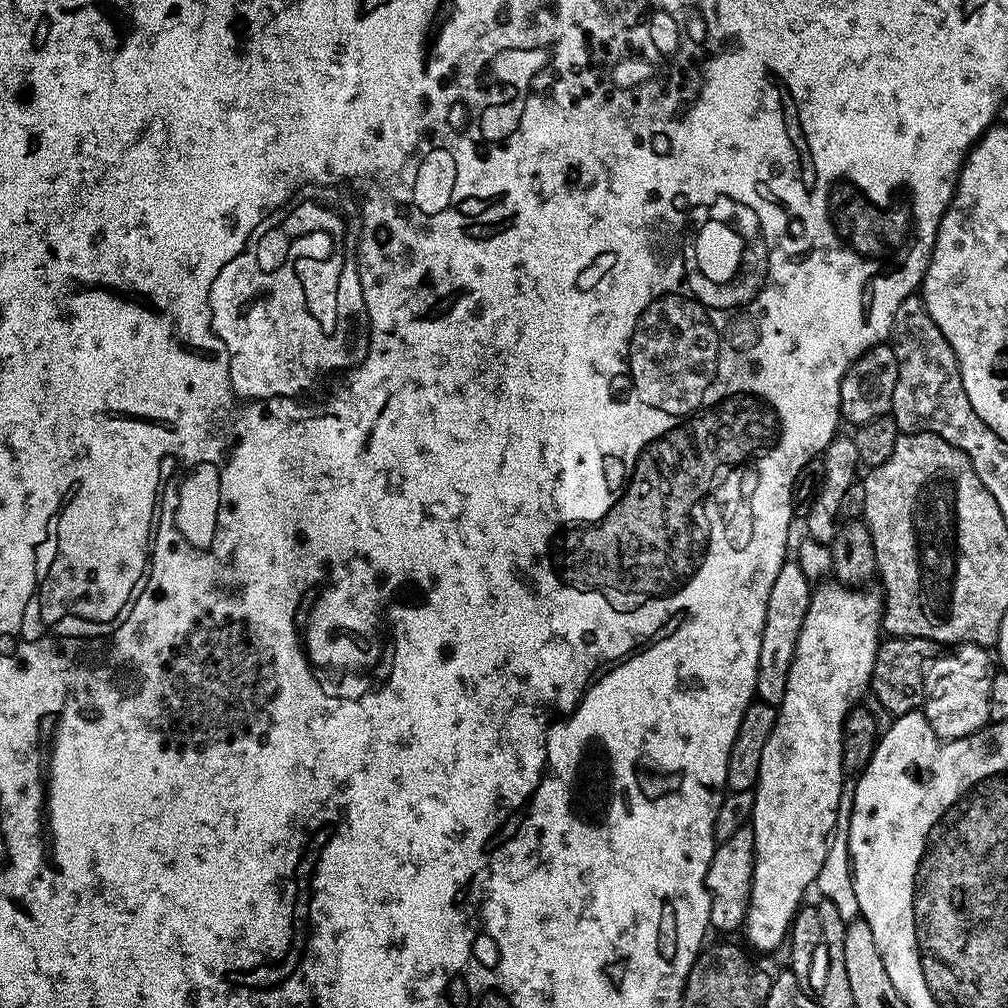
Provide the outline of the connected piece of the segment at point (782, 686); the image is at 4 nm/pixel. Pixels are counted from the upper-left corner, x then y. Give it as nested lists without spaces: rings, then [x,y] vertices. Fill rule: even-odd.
[[[785,559],[778,570],[778,578],[774,578],[774,586],[770,586],[770,598],[766,602],[766,622],[762,630],[762,646],[758,654],[756,696],[765,704],[779,706],[786,694],[786,678],[790,674],[796,639],[802,630],[802,622],[806,618],[813,591],[813,585],[802,572],[802,566],[795,559]]]

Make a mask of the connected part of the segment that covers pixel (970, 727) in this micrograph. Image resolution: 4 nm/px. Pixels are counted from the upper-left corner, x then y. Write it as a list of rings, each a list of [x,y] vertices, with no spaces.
[[[961,644],[949,652],[952,652],[949,656],[937,655],[924,673],[922,711],[941,741],[972,736],[989,723],[990,686],[994,675],[994,660],[989,649],[978,644]]]

